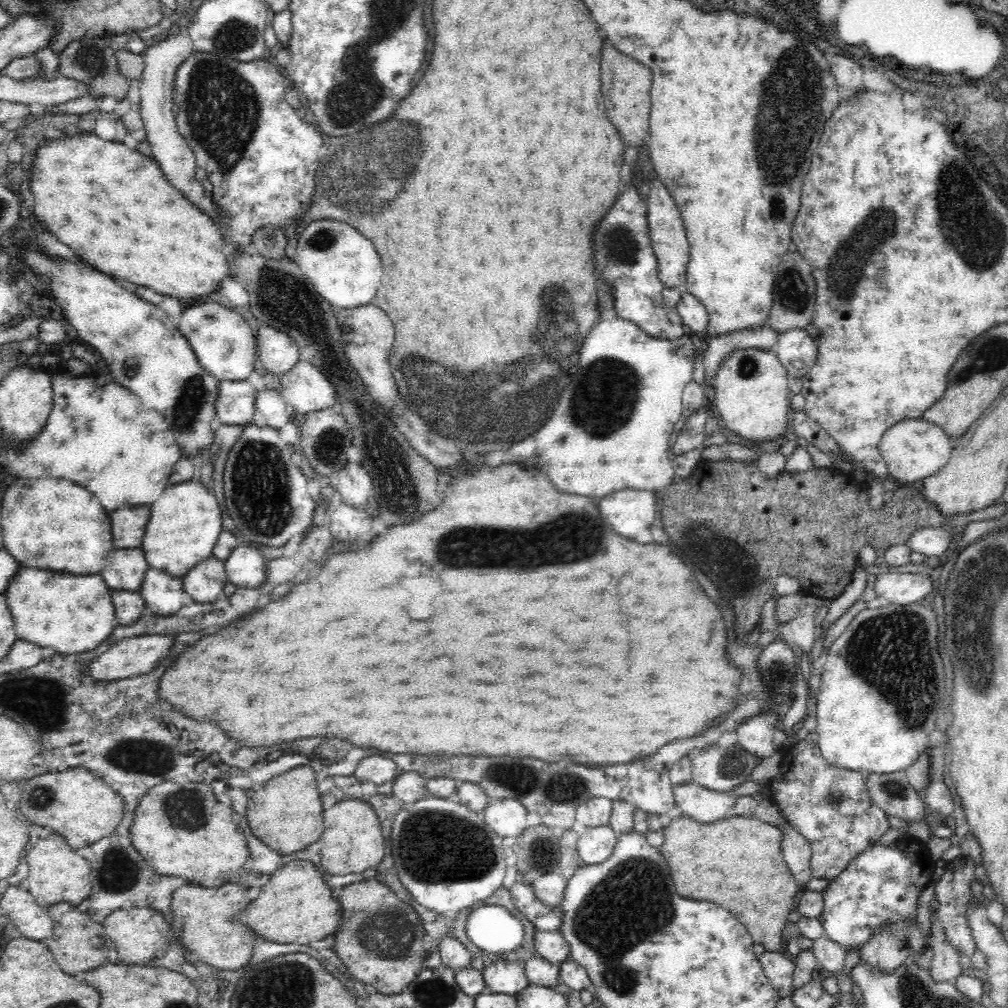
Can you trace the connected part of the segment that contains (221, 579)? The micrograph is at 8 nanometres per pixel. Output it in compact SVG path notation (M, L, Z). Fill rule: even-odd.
M212 556L197 562L181 577L183 590L195 603L212 603L223 593L227 580L224 563Z

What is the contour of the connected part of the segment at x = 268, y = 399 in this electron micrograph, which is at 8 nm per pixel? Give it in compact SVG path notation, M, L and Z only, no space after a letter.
M265 388L256 392L255 408L264 416L267 425L277 430L295 417L279 389Z

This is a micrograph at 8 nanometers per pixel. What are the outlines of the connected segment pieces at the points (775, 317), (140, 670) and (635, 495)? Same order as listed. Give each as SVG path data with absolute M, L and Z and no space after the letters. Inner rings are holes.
M789 251L788 254L784 254L782 264L779 266L780 270L776 272L773 282L773 303L766 324L774 327L778 334L794 328L805 330L816 306L816 282L812 276L813 269L798 251L794 254Z
M154 634L119 640L88 662L85 675L92 680L118 680L144 674L168 654L170 646L172 638Z
M622 490L600 500L600 514L612 530L641 544L653 542L650 525L659 502L649 491ZM642 530L642 538L634 538Z

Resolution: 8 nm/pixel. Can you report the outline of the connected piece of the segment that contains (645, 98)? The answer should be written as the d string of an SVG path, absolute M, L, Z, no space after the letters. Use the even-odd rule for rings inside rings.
M604 39L602 52L602 92L608 116L612 124L620 130L622 140L626 144L642 144L644 136L649 134L649 118L651 108L650 90L653 74L649 67L644 66L635 58L622 54Z

